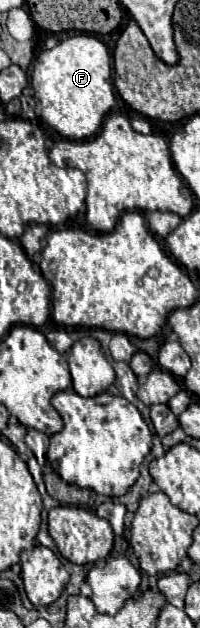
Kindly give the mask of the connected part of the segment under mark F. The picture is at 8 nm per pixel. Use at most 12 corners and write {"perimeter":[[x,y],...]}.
{"perimeter":[[76,33],[40,52],[38,118],[69,140],[115,104],[111,54]]}

